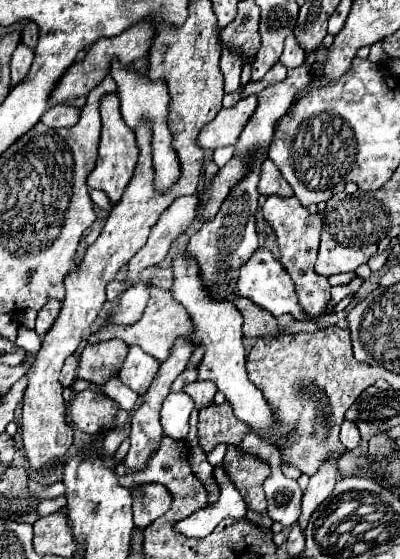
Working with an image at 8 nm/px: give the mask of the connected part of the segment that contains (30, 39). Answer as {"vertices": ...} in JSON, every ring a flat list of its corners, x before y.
{"vertices":[[30,21,30,23,26,23,26,27,22,29,22,41,28,45,28,47,36,47,36,43,38,43,38,27]]}

